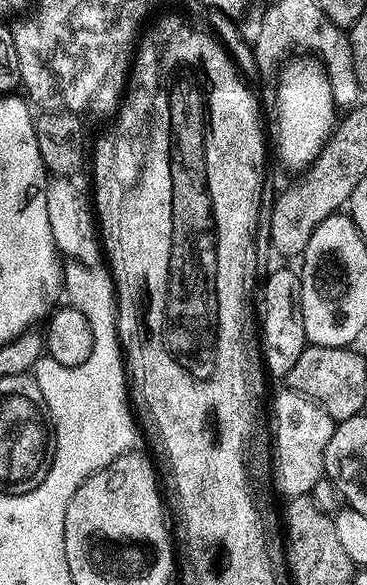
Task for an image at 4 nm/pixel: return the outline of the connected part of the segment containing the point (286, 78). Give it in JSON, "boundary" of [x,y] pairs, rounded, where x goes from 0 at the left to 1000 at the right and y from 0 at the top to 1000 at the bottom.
{"boundary":[[[831,97],[842,101],[804,101],[771,123],[760,128],[760,150],[749,156],[749,238],[760,243],[760,272],[782,285],[796,285],[798,291],[823,294],[828,289],[845,287],[847,280],[877,262],[880,251],[902,234],[907,219],[918,210],[918,198],[913,200],[913,188],[918,188],[918,178],[907,166],[907,152],[902,150],[902,140],[891,130],[891,118],[880,113],[877,106],[858,97]]]}

